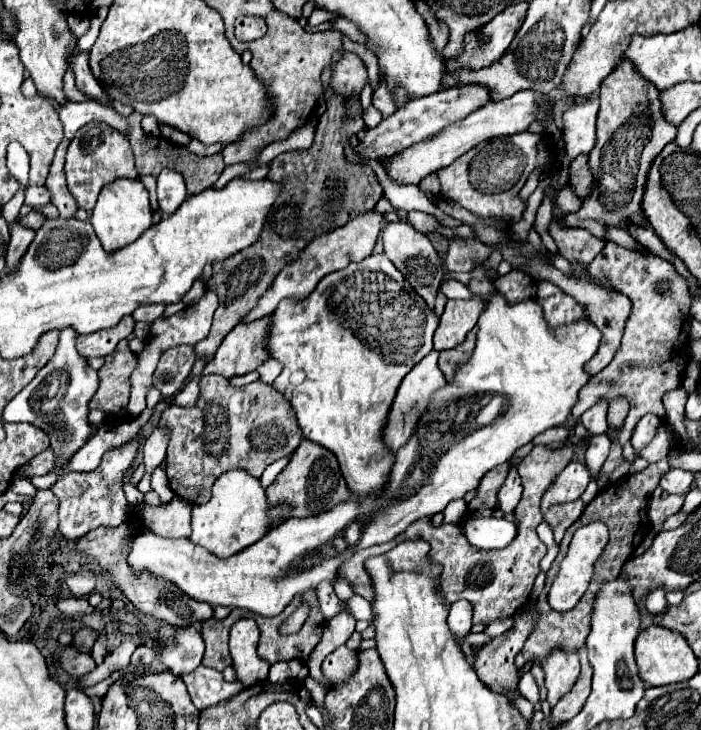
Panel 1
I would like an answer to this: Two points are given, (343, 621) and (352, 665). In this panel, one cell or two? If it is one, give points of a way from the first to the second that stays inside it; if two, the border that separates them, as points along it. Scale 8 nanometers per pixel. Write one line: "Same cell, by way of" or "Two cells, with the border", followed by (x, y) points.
Two cells, with the border (333, 685), (330, 684), (326, 675), (323, 675), (321, 665), (334, 650), (345, 645)

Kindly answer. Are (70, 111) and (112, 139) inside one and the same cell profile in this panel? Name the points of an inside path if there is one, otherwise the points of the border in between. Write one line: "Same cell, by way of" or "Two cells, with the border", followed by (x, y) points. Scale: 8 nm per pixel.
Two cells, with the border (69, 141), (84, 124), (94, 120), (104, 121), (112, 126), (112, 128), (119, 130), (123, 135), (127, 135)

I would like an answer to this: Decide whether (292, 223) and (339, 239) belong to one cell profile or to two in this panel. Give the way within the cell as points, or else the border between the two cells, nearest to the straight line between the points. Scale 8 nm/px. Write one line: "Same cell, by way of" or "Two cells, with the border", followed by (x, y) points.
Two cells, with the border (299, 255), (318, 236), (334, 231), (336, 228), (346, 224), (348, 220), (356, 217)

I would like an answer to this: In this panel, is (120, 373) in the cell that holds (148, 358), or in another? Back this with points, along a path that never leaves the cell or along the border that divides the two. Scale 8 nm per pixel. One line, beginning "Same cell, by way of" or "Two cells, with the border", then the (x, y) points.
Two cells, with the border (130, 415), (127, 411), (127, 405), (131, 392), (131, 377), (138, 365), (137, 355)

